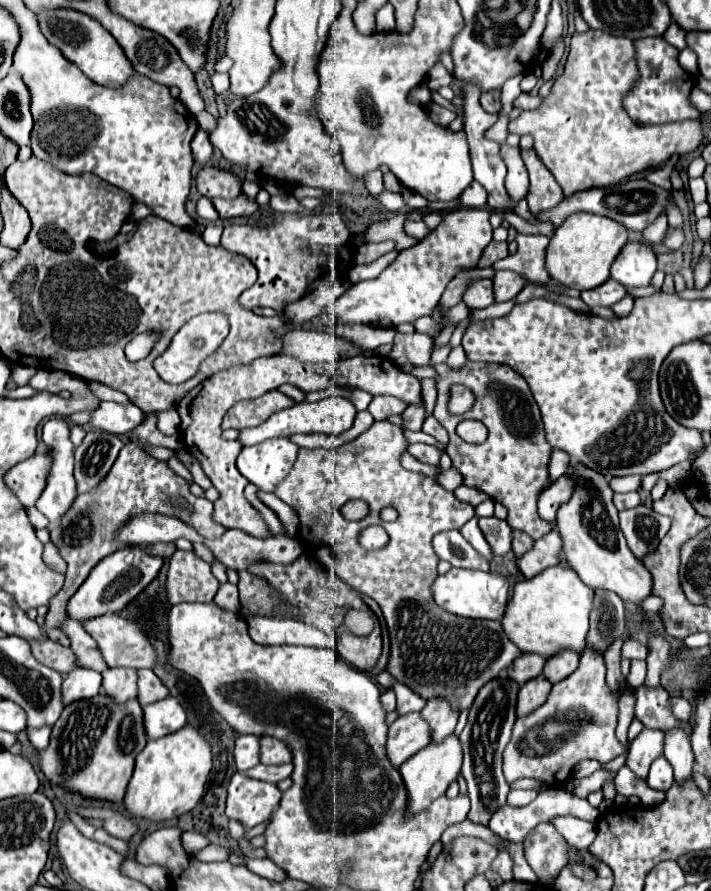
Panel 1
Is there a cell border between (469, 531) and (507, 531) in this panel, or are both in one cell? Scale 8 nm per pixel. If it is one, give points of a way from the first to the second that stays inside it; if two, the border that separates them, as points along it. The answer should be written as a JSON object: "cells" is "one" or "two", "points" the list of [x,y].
{"cells":"two","points":[[478,517],[479,528],[481,529],[481,532],[483,532],[483,534],[485,535],[485,538],[487,539],[489,546],[491,546],[494,555]]}

